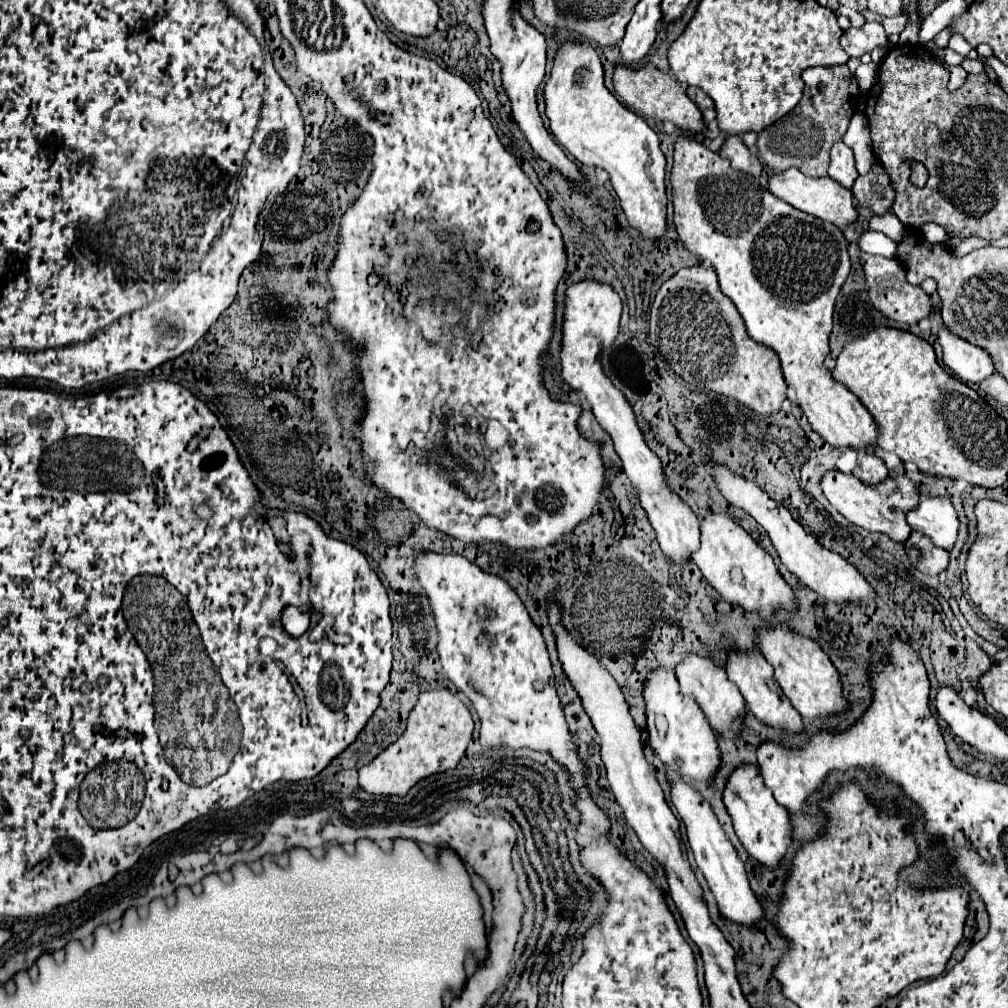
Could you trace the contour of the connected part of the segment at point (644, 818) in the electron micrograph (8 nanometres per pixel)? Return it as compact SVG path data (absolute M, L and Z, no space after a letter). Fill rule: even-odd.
M551 599L549 605L549 621L557 639L557 651L559 651L559 661L563 663L563 671L565 675L571 679L573 687L577 689L583 707L587 711L587 715L593 721L593 727L599 733L599 743L601 743L601 757L607 769L607 779L611 783L611 791L617 799L617 803L623 809L625 821L629 827L633 827L633 831L637 833L639 841L643 843L643 847L667 869L671 869L673 873L677 873L679 881L693 891L695 897L703 895L703 889L693 873L693 869L689 867L687 861L687 849L685 843L681 839L679 833L679 821L675 819L675 815L671 813L663 789L659 787L645 755L643 755L643 745L639 739L639 731L633 723L633 717L629 715L629 707L623 699L621 689L617 687L615 679L605 673L605 669L599 665L599 661L585 649L581 649L573 637L567 633L567 629L561 625L561 611L559 605Z

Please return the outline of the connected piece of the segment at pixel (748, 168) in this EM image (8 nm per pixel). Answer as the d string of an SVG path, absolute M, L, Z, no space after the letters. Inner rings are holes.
M733 135L733 137L727 137L719 155L723 159L727 159L731 163L733 169L737 171L743 171L743 173L749 173L753 177L759 177L763 167L761 167L761 161L749 153L749 149L745 147L741 135Z

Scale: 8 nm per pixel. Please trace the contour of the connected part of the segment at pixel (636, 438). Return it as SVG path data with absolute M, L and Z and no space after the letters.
M581 281L567 289L565 323L563 323L563 351L561 351L563 373L561 375L573 389L581 391L585 395L585 399L589 401L599 425L611 435L611 439L615 443L615 451L619 453L619 457L623 461L623 469L625 469L627 477L631 479L631 483L637 489L645 489L645 493L663 493L665 489L671 491L669 479L661 467L661 459L647 447L631 403L613 385L613 381L605 375L603 365L599 361L603 343L613 343L617 339L621 309L623 309L621 297L605 283Z

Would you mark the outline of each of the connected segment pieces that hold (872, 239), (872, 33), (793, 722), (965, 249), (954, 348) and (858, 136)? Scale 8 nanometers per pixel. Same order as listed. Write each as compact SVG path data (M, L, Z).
M867 231L859 237L859 247L865 253L873 253L873 255L881 255L881 257L889 257L889 259L897 259L897 249L899 243L891 241L887 235L877 233L877 231Z
M867 21L863 27L849 27L841 37L841 47L849 57L861 57L863 53L871 53L875 47L891 49L891 41L881 23Z
M731 653L727 663L727 675L729 679L739 687L741 695L747 701L749 711L767 727L783 733L783 735L799 735L805 733L805 725L801 721L801 715L797 709L793 709L791 701L781 693L781 687L777 685L773 677L773 667L765 661L761 653Z
M976 236L969 237L964 239L957 249L953 249L953 257L961 257L961 255L966 255L972 250L977 249L977 247L979 249L987 246L990 246L989 241Z
M947 327L939 331L939 343L943 347L943 363L967 385L975 387L993 375L993 361L981 347L969 345L961 337L953 335Z
M855 115L851 119L849 131L843 137L843 143L849 145L855 153L857 159L857 171L859 175L865 175L873 163L873 151L871 151L871 141L869 141L869 127L867 127L867 117L865 115Z

